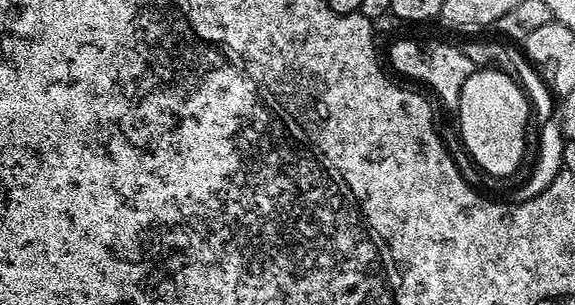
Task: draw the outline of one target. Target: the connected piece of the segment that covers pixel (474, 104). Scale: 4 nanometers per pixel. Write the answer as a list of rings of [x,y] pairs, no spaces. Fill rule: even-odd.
[[[477,69],[461,85],[461,101],[457,118],[458,138],[462,150],[469,154],[472,164],[482,174],[496,175],[503,179],[506,175],[515,175],[525,163],[523,154],[529,144],[527,138],[527,118],[532,118],[526,92],[512,76],[500,71]]]

